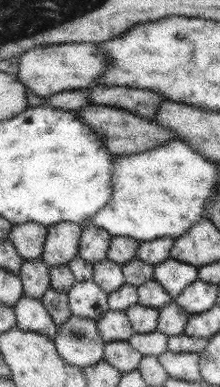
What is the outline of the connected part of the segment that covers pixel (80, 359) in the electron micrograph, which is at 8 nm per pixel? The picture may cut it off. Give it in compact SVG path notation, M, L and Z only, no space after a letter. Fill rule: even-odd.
M72 316L59 327L55 340L61 357L82 369L105 358L106 342L100 334L98 320Z

